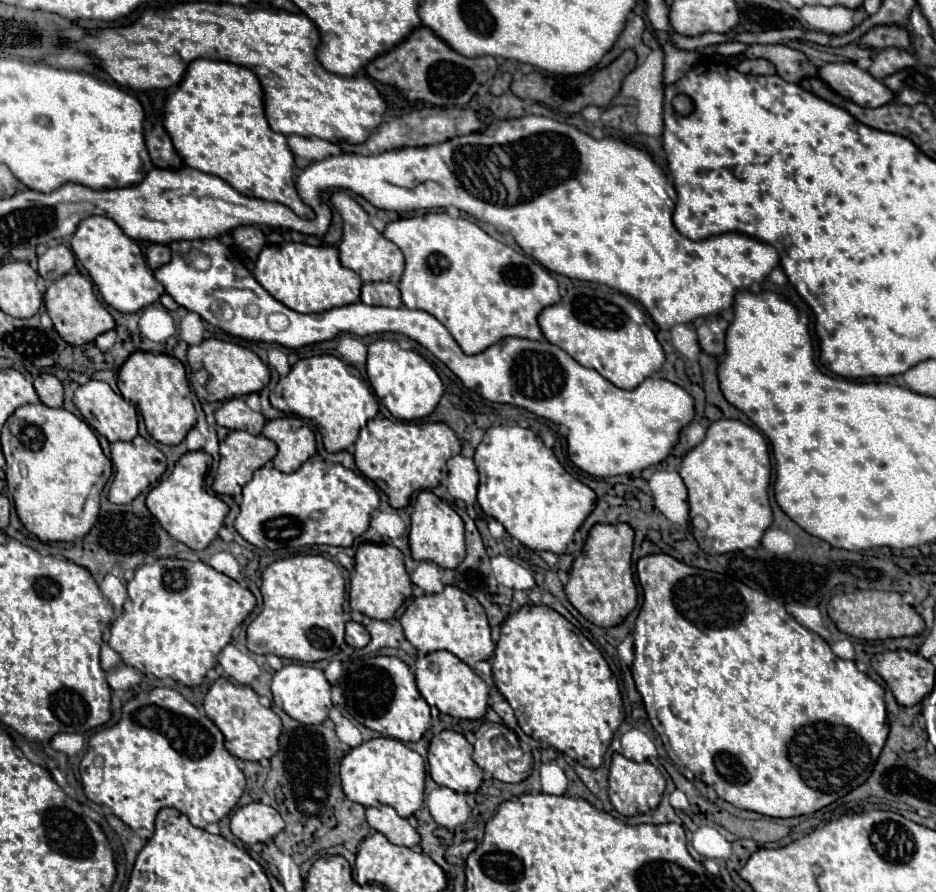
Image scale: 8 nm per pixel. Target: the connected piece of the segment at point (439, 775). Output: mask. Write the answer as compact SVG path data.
M443 730L435 734L429 744L429 774L439 786L461 794L475 792L483 782L483 770L471 756L473 746L465 736L453 730Z

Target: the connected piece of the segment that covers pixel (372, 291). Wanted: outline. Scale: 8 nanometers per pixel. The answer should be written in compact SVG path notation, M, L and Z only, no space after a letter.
M391 282L363 284L363 288L361 288L361 302L371 304L371 306L389 306L389 308L403 306L401 292Z

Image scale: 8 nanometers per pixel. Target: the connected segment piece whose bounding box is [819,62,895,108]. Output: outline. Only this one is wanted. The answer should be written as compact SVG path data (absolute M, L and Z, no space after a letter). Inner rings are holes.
M835 62L819 68L819 76L841 96L857 102L859 106L879 108L889 104L895 94L867 70L857 68L853 62Z

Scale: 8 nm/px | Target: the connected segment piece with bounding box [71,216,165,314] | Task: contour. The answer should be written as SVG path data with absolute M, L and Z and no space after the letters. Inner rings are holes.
M89 216L85 218L77 232L71 238L71 248L79 262L89 272L93 284L97 286L105 304L119 312L139 312L145 306L151 306L165 292L163 284L159 284L153 272L147 268L141 248L123 234L123 230L107 216Z

